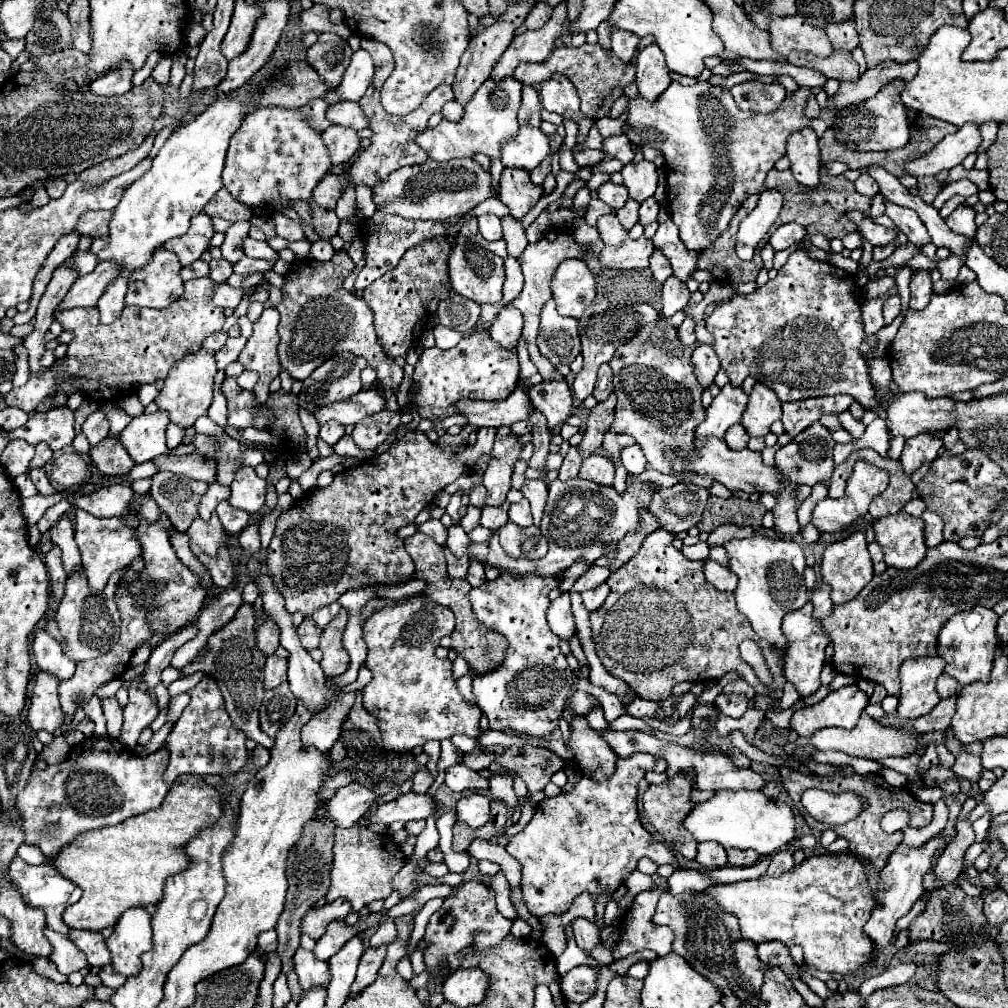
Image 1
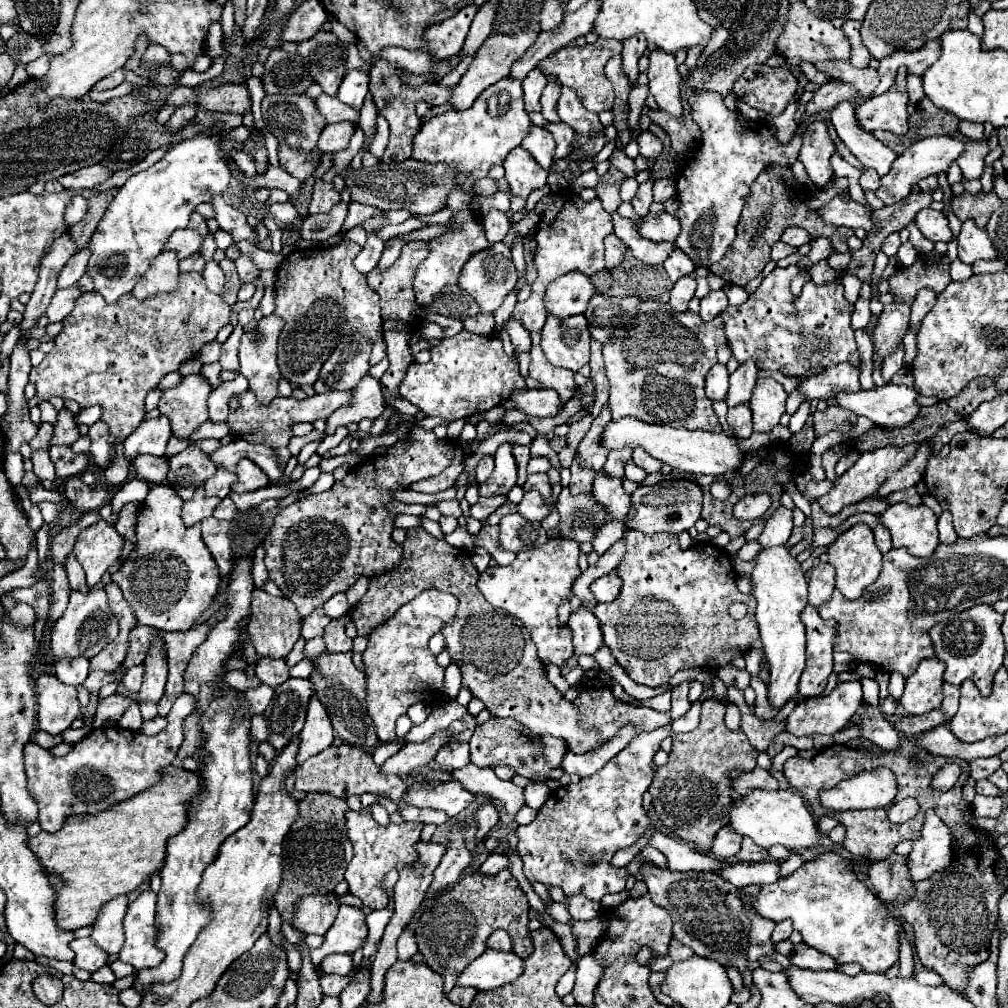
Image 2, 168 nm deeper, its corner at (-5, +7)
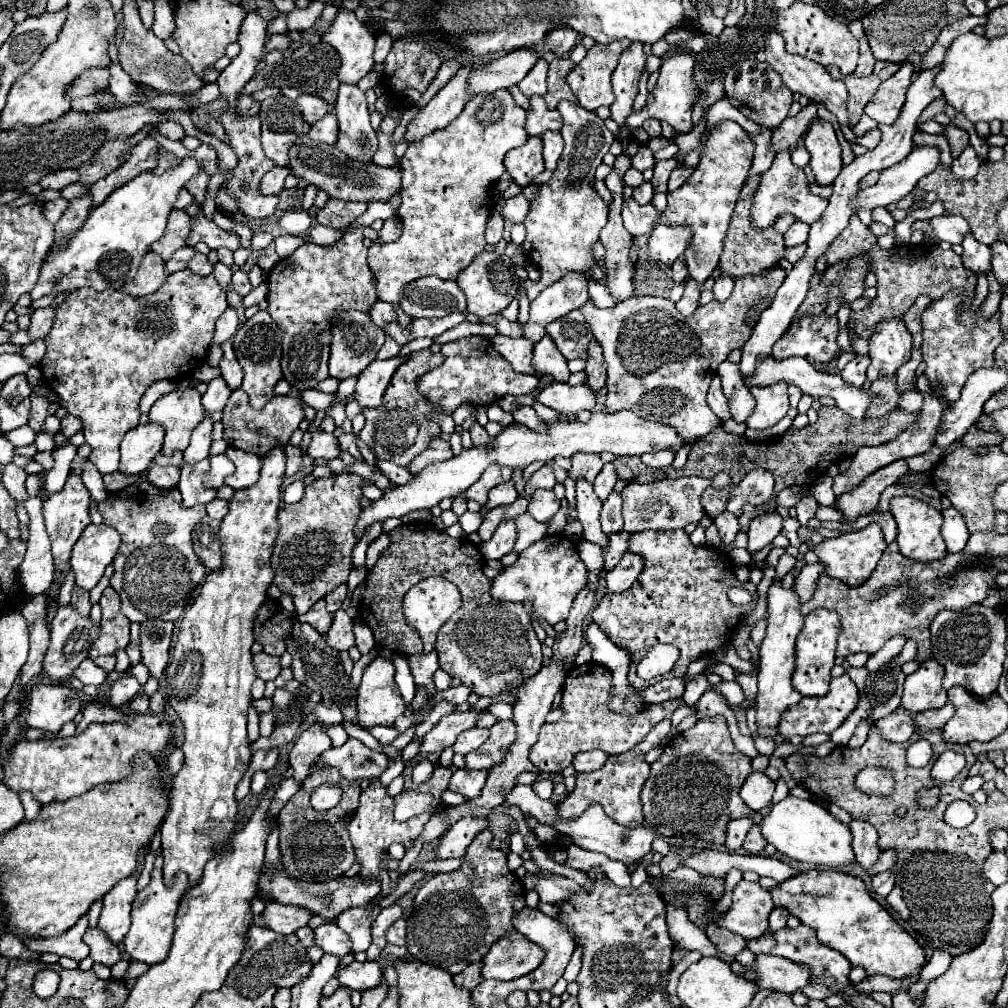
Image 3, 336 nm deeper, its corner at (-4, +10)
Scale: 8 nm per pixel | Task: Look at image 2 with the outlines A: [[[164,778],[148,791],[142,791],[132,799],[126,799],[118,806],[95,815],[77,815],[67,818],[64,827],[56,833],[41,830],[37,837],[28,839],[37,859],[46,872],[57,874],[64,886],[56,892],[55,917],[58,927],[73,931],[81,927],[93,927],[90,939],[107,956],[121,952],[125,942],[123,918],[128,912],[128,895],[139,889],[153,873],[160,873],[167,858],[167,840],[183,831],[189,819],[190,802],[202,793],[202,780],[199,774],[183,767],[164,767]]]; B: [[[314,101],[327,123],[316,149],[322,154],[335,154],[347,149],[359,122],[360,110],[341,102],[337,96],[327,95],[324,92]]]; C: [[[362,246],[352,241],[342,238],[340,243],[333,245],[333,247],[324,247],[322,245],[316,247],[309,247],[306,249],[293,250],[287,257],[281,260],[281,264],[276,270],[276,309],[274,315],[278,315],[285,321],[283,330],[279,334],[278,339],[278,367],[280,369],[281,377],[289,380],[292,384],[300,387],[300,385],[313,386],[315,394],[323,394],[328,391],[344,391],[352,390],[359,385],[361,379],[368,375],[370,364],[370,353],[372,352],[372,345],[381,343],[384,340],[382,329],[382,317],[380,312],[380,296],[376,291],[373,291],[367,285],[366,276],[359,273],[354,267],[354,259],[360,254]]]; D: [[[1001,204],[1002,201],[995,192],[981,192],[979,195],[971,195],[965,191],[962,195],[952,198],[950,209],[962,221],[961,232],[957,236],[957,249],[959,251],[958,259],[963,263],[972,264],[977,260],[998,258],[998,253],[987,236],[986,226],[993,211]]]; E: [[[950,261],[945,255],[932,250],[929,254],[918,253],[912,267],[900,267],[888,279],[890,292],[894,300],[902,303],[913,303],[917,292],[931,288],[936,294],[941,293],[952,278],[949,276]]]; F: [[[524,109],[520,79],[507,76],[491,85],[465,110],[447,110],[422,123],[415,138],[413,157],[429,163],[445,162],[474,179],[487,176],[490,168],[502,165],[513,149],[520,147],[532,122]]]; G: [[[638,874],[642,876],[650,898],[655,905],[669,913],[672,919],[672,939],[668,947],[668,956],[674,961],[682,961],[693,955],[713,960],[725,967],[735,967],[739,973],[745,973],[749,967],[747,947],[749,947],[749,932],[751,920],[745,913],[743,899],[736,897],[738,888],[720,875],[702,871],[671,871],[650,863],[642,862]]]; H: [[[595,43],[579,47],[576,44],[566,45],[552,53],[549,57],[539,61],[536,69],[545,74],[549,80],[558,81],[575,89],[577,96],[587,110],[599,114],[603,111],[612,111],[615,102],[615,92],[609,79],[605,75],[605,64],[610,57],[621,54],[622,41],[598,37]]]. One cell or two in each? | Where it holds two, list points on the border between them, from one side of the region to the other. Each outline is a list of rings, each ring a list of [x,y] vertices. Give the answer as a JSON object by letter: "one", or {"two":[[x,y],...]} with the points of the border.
{"A":{"two":[[126,896],[120,894],[111,898],[98,911],[92,924]]},"B":{"two":[[327,124],[348,120],[356,125]]},"C":{"two":[[372,344],[359,333],[346,335],[320,366],[318,375],[312,385]]},"D":{"two":[[962,222],[967,218],[971,218],[985,230]]},"E":"one","F":"one","G":{"two":[[672,938],[676,938],[686,944],[695,954]]},"H":"one"}

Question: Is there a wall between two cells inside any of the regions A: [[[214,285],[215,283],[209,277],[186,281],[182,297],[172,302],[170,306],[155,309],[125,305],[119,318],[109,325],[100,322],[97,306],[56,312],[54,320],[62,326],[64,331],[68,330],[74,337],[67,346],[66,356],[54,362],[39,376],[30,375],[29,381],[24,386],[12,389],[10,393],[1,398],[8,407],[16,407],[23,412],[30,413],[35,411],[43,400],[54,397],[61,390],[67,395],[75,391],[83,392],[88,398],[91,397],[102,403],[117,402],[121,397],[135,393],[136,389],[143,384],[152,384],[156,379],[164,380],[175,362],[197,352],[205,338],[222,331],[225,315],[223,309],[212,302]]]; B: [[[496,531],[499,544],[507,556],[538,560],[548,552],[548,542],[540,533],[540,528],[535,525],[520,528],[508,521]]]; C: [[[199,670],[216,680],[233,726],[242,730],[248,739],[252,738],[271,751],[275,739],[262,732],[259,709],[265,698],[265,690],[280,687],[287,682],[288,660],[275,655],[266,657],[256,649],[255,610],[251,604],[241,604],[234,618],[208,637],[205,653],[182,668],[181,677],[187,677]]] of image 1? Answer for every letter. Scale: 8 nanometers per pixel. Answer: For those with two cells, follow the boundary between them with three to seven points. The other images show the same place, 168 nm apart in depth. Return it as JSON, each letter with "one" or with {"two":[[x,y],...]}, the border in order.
{"A":"one","B":"one","C":{"two":[[267,657],[262,668],[265,689]]}}

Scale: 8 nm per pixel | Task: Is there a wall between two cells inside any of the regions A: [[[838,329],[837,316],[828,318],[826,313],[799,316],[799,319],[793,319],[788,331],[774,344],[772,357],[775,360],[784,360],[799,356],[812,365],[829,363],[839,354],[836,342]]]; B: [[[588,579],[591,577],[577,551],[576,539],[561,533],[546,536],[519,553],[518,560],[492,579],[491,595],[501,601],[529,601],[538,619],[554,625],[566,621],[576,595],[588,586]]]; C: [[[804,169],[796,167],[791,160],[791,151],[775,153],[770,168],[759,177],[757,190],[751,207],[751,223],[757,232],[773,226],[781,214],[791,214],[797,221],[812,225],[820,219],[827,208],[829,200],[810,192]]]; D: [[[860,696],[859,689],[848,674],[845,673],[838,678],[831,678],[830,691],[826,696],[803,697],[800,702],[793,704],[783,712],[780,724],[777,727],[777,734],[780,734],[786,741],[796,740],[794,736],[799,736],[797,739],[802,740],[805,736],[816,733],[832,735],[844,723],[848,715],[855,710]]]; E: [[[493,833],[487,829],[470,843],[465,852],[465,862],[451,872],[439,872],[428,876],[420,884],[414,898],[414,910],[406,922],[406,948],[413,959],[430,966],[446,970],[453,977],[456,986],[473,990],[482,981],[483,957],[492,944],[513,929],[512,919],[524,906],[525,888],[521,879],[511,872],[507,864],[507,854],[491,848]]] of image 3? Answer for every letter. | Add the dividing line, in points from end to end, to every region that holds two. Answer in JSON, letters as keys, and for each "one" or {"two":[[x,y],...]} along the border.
{"A":"one","B":"one","C":"one","D":"one","E":{"two":[[482,959],[472,961],[453,977]]}}

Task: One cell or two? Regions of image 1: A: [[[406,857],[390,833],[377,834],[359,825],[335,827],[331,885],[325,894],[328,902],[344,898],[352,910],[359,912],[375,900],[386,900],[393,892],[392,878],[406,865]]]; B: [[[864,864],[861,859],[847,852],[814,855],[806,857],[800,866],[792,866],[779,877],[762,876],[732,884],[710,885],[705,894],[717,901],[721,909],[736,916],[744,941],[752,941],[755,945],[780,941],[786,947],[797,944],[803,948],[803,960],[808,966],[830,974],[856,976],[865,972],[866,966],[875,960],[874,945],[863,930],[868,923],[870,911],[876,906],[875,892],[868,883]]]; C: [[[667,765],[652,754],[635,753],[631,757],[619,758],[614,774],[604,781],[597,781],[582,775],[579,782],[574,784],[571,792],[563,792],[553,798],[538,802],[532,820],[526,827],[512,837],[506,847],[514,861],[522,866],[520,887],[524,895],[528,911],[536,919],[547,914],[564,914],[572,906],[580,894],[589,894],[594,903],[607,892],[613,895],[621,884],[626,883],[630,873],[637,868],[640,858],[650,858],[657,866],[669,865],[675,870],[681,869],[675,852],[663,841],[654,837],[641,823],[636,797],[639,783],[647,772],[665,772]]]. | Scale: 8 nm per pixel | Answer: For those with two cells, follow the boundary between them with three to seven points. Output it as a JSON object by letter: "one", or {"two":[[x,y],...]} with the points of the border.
{"A":"one","B":"one","C":"one"}

